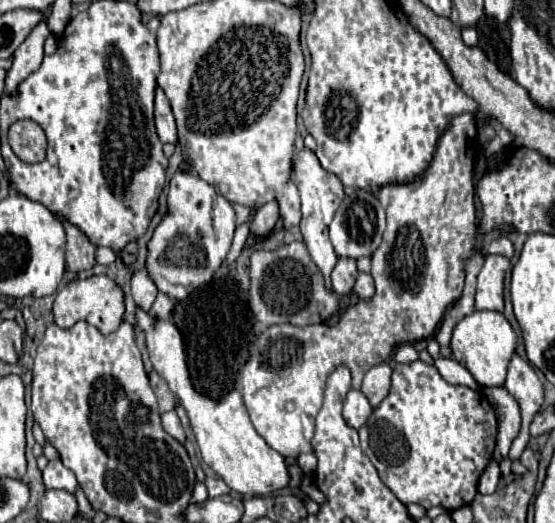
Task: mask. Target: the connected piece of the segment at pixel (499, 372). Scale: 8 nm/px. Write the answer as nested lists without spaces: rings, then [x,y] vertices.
[[[493,310],[469,314],[455,326],[455,332],[451,338],[453,358],[463,368],[467,368],[483,388],[503,386],[507,376],[507,366],[511,356],[515,354],[515,348],[517,348],[517,334],[513,332],[507,318],[501,312],[493,312]]]

